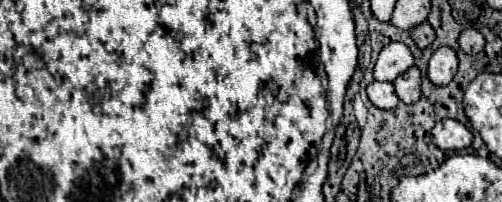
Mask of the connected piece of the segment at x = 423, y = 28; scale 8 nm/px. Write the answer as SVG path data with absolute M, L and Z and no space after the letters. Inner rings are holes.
M422 22L420 26L416 26L410 34L412 34L416 46L420 46L420 48L430 46L434 42L434 38L436 38L436 32L434 32L434 28L428 22Z

